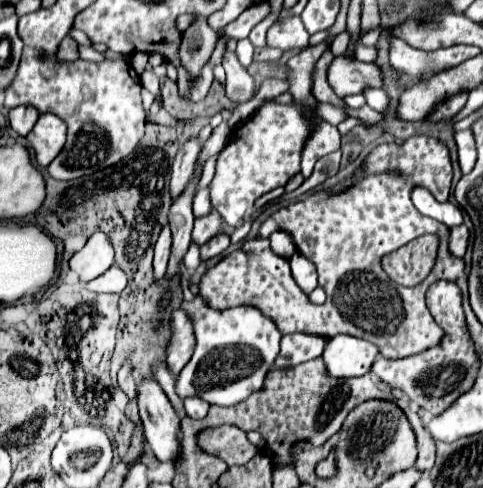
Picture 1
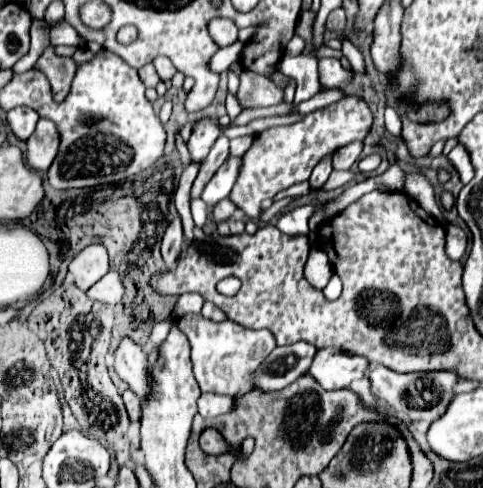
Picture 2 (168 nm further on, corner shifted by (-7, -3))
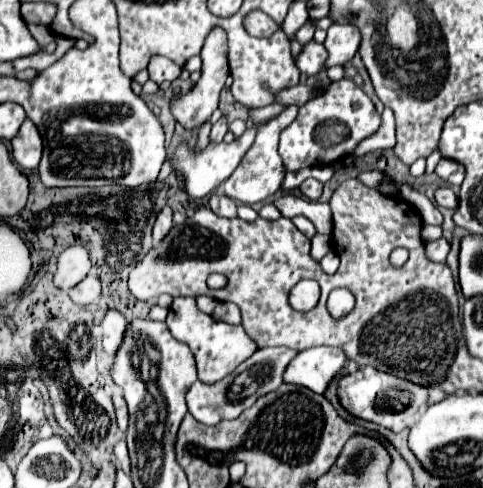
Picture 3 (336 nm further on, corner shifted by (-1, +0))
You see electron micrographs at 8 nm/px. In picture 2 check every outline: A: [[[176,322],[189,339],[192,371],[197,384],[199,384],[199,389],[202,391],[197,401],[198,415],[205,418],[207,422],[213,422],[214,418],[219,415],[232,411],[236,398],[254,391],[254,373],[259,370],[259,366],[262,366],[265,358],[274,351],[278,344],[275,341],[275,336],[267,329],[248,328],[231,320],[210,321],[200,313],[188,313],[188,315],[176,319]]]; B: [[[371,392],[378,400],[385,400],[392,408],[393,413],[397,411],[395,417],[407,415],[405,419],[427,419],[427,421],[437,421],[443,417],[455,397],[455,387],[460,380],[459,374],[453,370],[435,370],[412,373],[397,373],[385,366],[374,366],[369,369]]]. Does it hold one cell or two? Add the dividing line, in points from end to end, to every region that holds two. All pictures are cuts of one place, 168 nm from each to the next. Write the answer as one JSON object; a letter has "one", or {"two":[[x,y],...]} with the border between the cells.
{"A":{"two":[[202,392],[228,395],[234,399]]},"B":"one"}

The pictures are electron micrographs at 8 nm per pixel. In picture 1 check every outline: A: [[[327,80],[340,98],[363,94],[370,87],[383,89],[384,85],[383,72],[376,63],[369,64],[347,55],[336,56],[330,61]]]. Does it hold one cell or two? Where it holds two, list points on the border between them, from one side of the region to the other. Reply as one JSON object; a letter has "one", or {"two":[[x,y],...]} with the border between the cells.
{"A":"one"}

